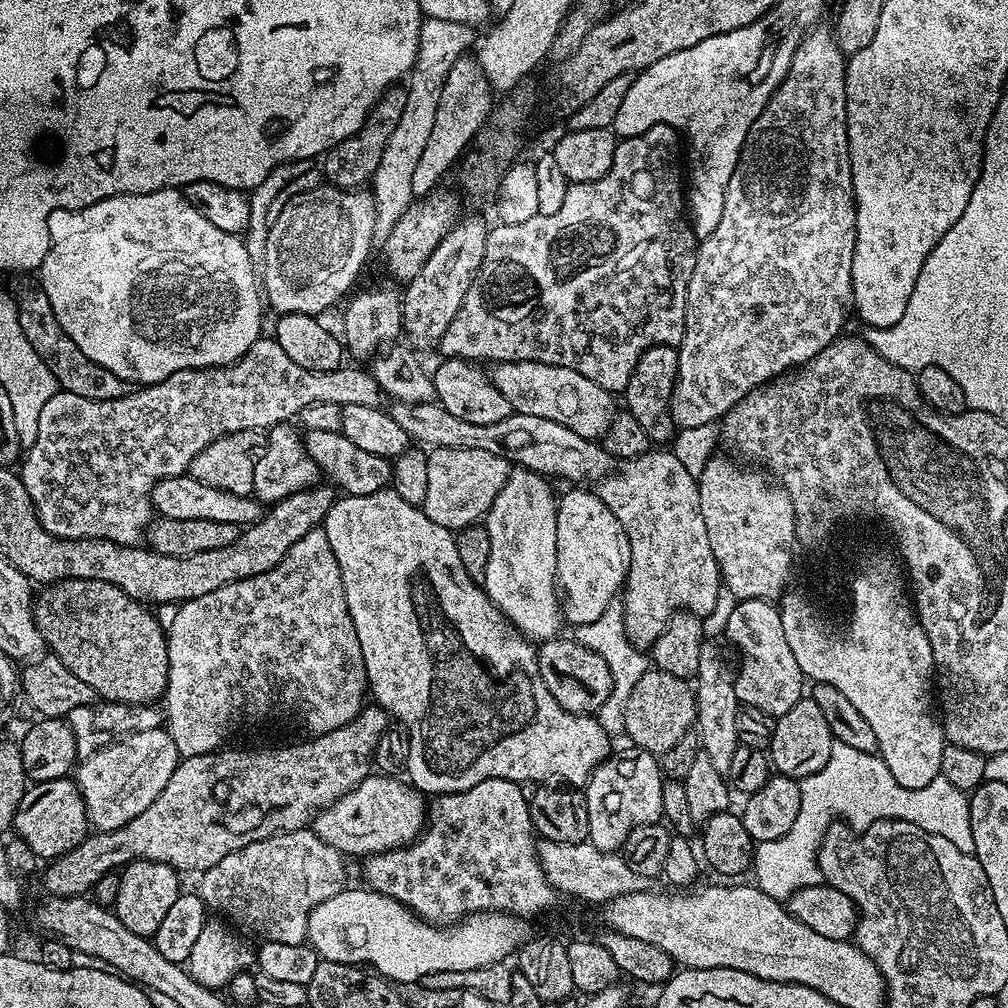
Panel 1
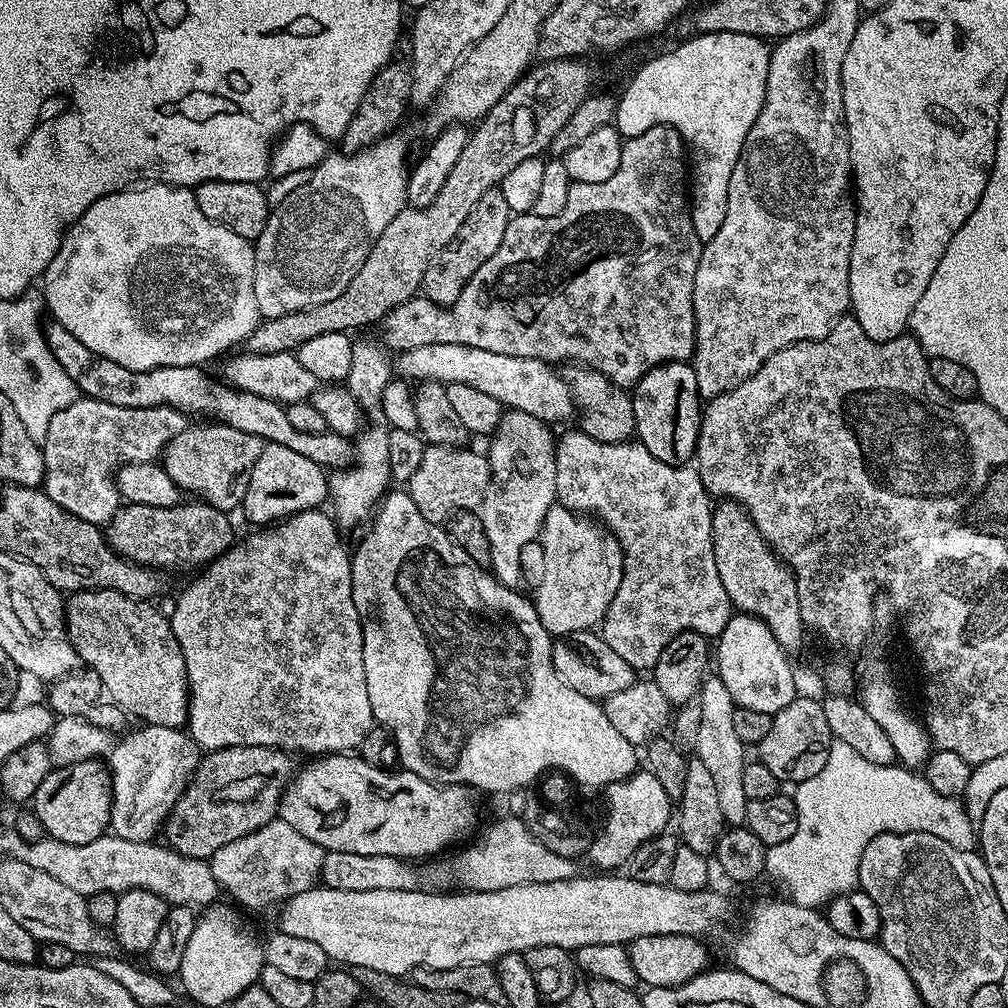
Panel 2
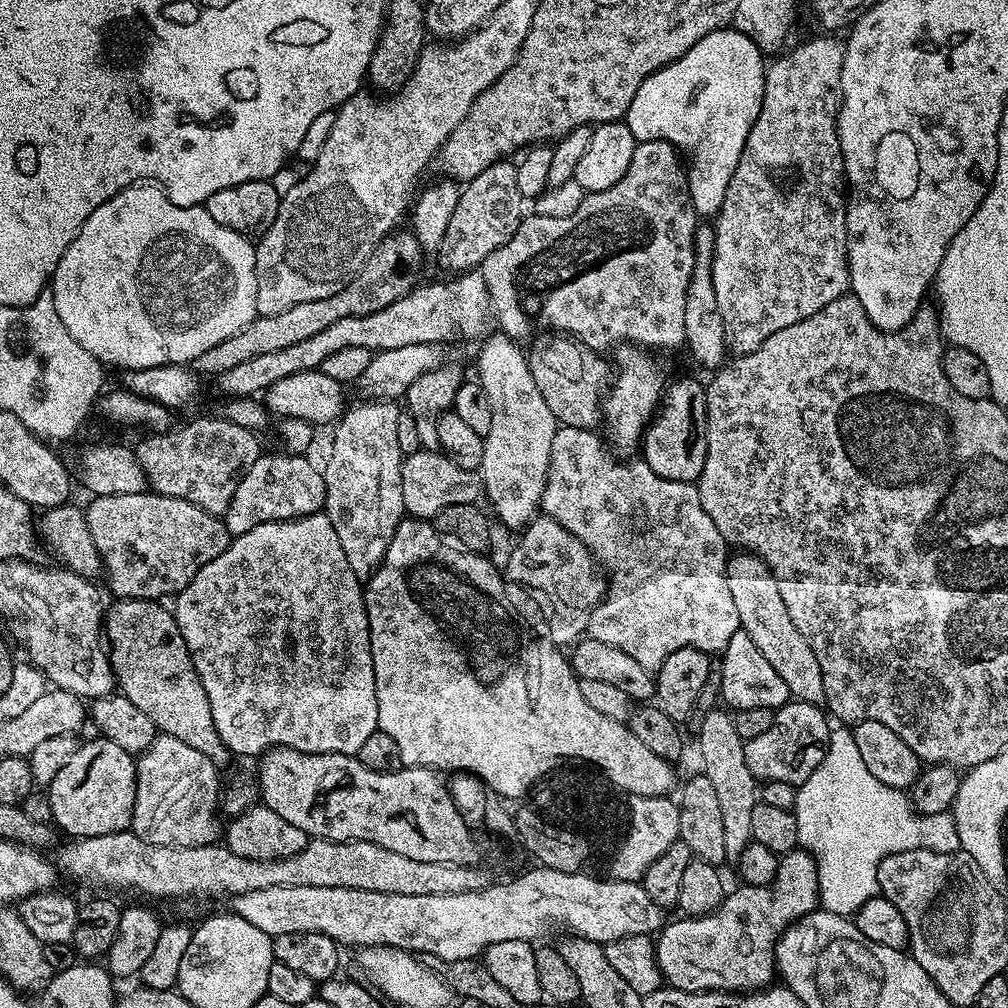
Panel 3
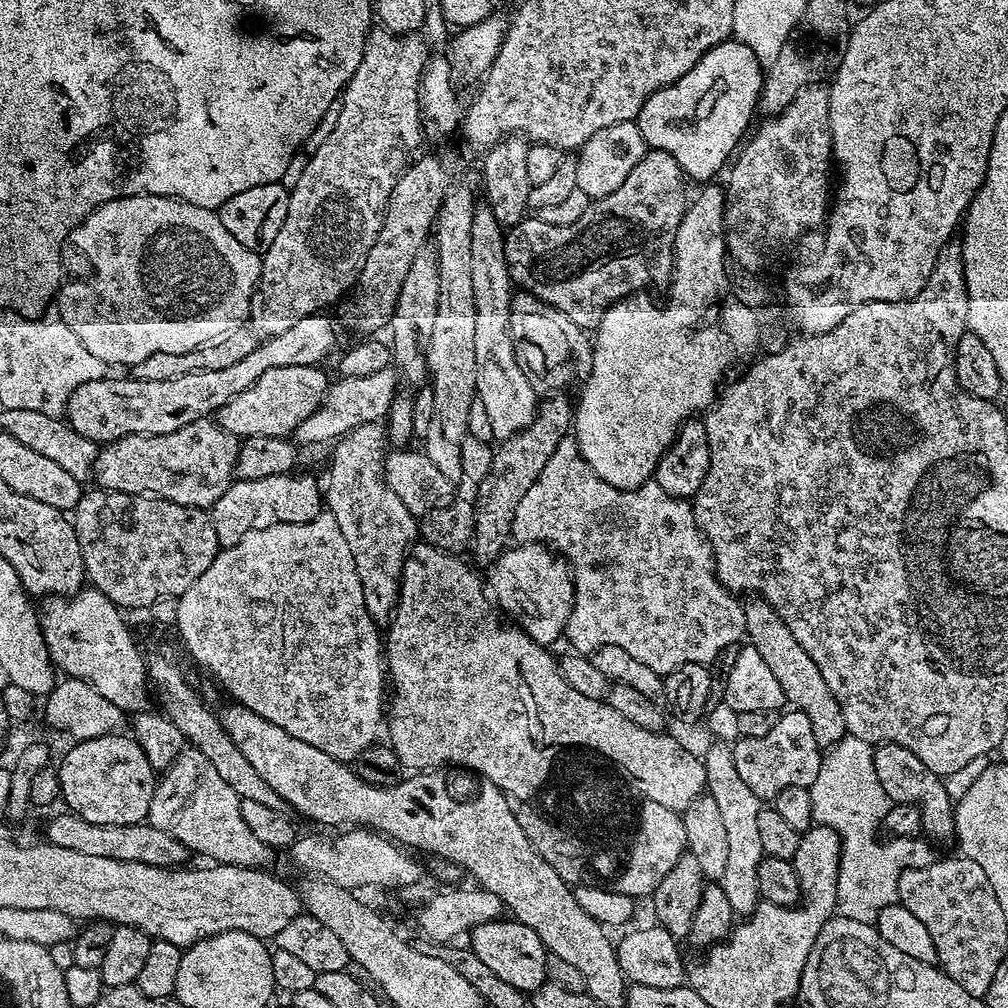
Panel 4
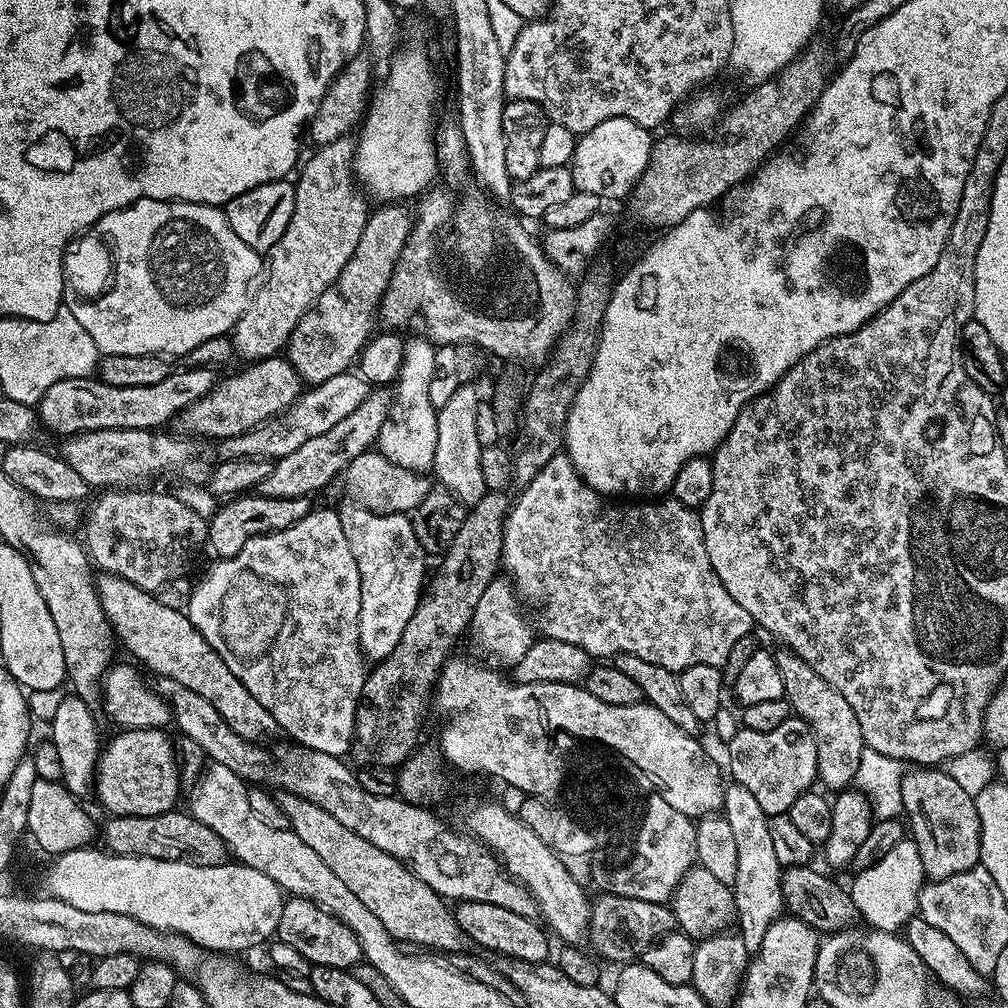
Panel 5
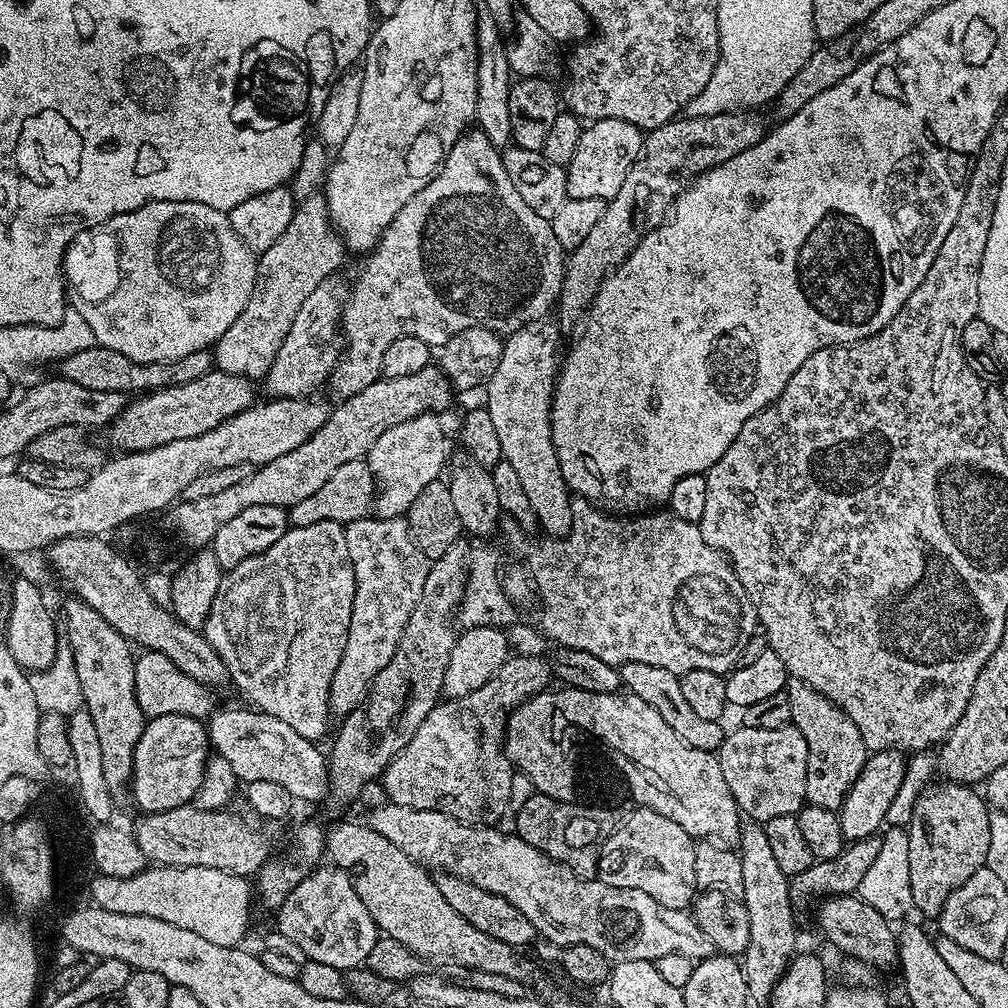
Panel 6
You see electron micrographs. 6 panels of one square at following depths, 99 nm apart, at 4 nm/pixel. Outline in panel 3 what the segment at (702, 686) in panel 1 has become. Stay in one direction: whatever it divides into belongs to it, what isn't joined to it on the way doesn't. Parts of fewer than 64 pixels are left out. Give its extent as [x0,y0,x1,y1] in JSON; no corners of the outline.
[696,708,758,860]

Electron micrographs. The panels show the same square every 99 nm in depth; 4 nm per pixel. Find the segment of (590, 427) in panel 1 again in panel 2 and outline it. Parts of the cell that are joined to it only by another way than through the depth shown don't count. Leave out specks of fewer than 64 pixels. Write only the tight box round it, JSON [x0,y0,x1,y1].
[394,344,574,426]

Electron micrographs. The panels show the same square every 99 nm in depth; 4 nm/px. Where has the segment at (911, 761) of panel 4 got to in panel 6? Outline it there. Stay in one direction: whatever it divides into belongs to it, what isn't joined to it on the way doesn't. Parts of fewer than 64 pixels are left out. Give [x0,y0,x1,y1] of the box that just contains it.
[907,783,990,917]

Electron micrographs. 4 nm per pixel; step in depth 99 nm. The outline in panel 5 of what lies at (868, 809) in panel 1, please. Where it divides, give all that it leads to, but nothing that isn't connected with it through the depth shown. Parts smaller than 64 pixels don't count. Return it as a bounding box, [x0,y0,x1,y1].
[850,842,926,933]

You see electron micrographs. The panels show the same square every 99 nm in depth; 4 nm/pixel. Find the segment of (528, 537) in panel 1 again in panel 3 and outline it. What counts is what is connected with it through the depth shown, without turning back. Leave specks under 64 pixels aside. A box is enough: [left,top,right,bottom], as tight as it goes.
[476,335,558,530]

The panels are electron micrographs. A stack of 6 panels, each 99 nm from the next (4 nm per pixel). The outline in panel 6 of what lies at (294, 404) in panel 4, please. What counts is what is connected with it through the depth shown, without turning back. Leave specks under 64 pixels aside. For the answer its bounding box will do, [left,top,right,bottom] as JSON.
[107,370,254,453]

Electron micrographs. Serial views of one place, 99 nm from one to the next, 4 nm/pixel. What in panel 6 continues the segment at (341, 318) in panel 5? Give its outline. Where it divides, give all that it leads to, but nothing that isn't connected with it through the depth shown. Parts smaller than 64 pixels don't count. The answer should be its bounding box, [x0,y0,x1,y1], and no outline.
[262,278,346,400]

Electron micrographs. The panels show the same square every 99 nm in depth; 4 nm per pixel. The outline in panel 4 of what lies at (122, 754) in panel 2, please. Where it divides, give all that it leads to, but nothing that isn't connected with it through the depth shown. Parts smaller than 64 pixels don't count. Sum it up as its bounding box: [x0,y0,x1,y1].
[147,746,274,869]

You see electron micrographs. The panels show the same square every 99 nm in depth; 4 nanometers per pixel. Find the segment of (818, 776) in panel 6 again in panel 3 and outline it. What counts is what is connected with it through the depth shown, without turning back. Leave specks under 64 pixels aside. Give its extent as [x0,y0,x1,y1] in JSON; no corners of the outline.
[726,550,823,705]

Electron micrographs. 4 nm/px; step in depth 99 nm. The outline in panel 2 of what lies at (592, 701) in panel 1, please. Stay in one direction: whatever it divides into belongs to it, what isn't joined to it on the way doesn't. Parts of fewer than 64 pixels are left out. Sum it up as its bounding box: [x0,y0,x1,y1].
[552,630,638,702]

